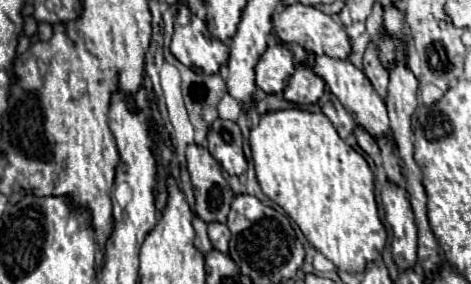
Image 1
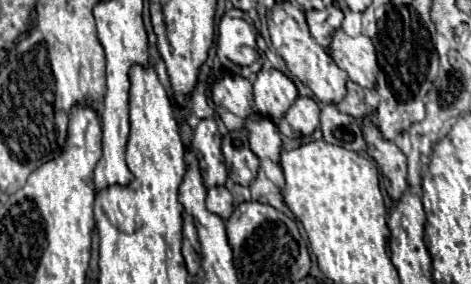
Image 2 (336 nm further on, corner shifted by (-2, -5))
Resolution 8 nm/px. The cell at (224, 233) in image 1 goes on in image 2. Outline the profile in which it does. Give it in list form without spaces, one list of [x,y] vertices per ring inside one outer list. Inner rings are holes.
[[[212,187],[206,195],[206,207],[214,215],[220,215],[224,221],[232,215],[232,195],[228,187]]]

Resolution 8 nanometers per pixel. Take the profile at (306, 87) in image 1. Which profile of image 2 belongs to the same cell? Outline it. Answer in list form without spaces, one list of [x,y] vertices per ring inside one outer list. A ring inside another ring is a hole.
[[[298,97],[286,115],[280,119],[278,129],[286,137],[312,135],[320,125],[320,107],[310,97]]]

